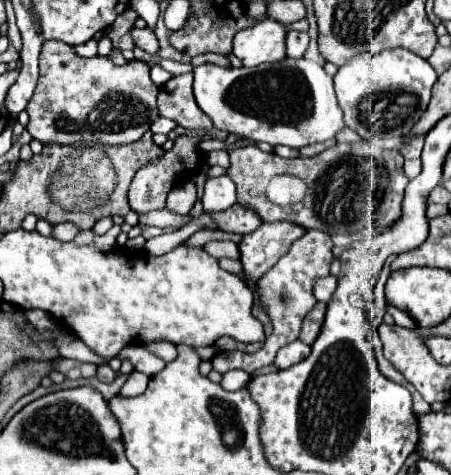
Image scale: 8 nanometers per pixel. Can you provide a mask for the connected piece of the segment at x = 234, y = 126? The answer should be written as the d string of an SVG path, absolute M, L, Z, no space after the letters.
M283 58L281 62L263 64L257 68L221 68L215 64L203 64L197 66L193 74L195 100L219 130L235 132L255 142L267 142L271 146L285 144L291 148L303 148L315 142L331 140L345 128L343 110L339 108L333 90L333 78L317 62L305 58Z

